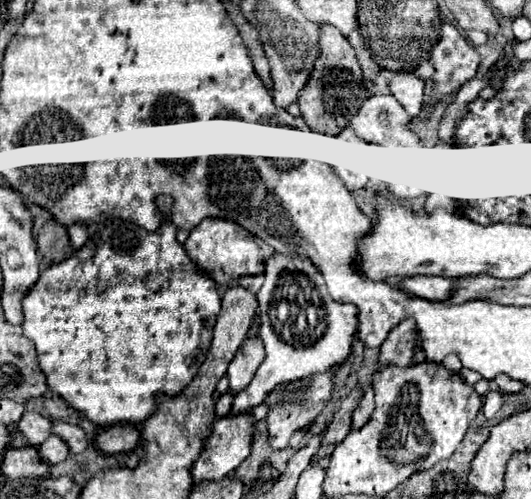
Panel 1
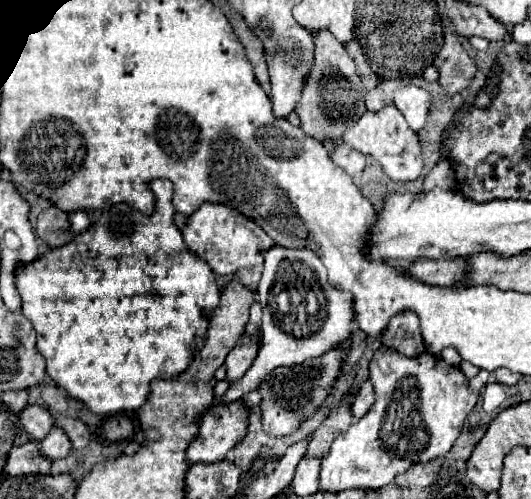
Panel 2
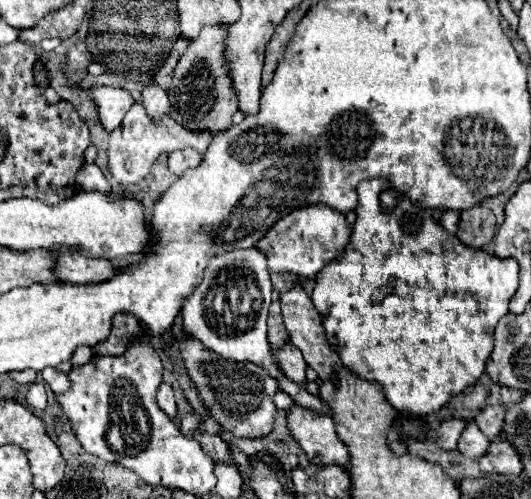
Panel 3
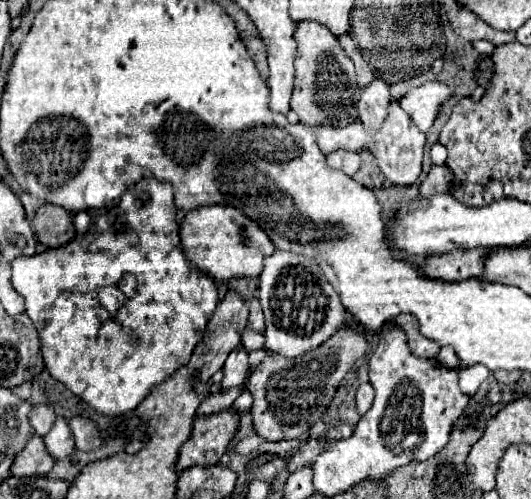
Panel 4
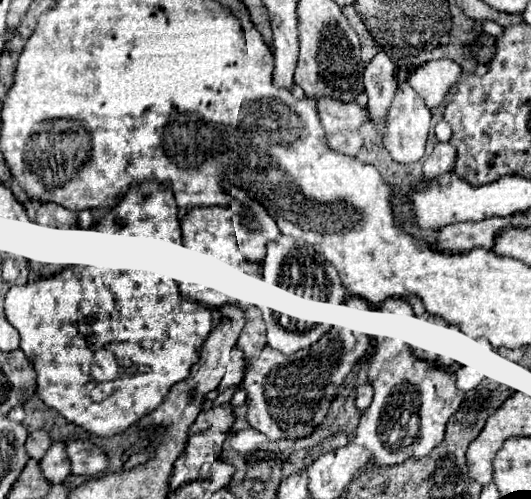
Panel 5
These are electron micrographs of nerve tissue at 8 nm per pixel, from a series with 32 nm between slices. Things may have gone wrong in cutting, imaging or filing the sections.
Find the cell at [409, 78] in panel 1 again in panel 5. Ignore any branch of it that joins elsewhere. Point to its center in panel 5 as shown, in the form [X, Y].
[432, 82]

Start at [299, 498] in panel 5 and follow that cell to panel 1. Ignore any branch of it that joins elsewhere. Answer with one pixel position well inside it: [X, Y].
[308, 490]

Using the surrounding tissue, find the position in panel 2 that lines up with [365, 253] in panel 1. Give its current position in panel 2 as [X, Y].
[364, 239]

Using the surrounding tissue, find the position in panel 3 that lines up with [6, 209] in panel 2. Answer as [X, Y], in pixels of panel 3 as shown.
[524, 209]

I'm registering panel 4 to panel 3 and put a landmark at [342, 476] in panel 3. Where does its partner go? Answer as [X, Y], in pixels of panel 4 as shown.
[188, 476]

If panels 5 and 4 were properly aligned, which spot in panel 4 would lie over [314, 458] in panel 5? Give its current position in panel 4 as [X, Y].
[317, 455]

